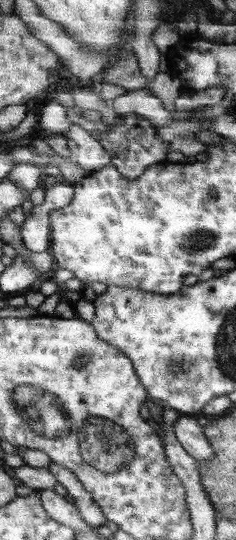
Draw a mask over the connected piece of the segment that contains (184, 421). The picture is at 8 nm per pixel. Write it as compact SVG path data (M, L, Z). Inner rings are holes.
M182 415L173 426L174 434L185 450L200 463L207 464L214 454L214 448L205 434L204 426L197 422L197 416Z

